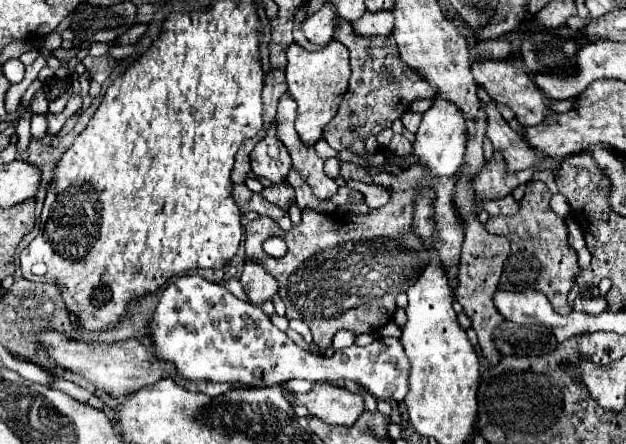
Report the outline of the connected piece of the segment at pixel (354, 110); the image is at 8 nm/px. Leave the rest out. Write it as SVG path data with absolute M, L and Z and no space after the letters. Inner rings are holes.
M342 21L336 41L350 47L352 77L350 89L344 95L336 117L324 127L324 137L332 149L342 151L348 149L348 143L354 143L356 139L366 139L370 133L378 135L382 129L392 127L392 123L410 109L412 101L432 99L436 95L436 87L424 83L424 79L420 79L420 75L416 75L416 71L412 71L412 67L400 59L394 37L358 37L352 25Z

